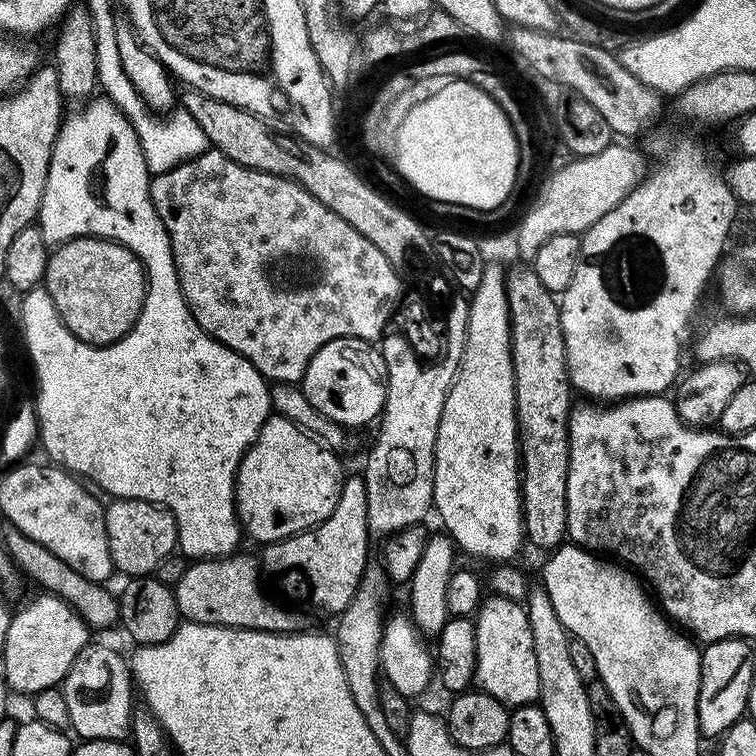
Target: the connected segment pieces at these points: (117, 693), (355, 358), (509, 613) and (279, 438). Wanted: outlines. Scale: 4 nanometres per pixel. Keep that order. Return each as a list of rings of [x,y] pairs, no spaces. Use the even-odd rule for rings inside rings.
[[[89,643],[78,654],[74,666],[70,666],[62,687],[70,710],[71,731],[77,732],[80,740],[124,740],[131,733],[134,677],[129,661],[114,649]]]
[[[347,336],[326,342],[326,346],[322,346],[314,358],[310,358],[302,387],[310,402],[314,402],[322,414],[339,424],[353,426],[352,424],[368,424],[381,415],[387,394],[386,378],[387,370],[381,349],[367,340]]]
[[[489,595],[479,605],[474,616],[476,625],[476,674],[474,677],[479,691],[492,695],[498,702],[515,706],[518,704],[534,704],[540,699],[538,690],[538,658],[534,658],[534,638],[530,634],[528,613],[523,603],[507,600],[504,596]]]
[[[275,414],[269,415],[260,432],[255,433],[244,457],[240,459],[240,468],[236,472],[236,513],[241,529],[257,540],[260,546],[274,544],[287,536],[296,536],[308,528],[314,528],[338,506],[338,498],[344,489],[346,471],[340,465],[341,457],[330,450],[322,450],[314,438],[310,438],[294,422]]]

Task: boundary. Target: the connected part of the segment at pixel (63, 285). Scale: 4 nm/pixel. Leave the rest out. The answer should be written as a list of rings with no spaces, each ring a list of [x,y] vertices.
[[[79,236],[57,245],[49,253],[43,287],[72,334],[84,344],[104,347],[124,337],[139,320],[147,276],[144,264],[124,244]]]

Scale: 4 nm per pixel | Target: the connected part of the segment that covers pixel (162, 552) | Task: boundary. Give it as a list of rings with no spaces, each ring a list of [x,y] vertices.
[[[113,499],[104,509],[106,534],[110,542],[112,563],[117,573],[125,572],[125,577],[135,578],[155,573],[158,565],[177,551],[177,534],[175,519],[169,510],[150,501]]]

